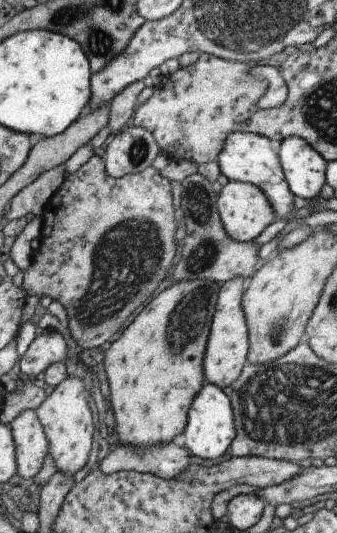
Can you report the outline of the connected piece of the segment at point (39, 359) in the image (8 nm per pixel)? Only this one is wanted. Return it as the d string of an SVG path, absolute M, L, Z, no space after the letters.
M43 331L28 345L25 353L19 357L20 374L25 378L33 378L52 362L64 362L67 348L59 331Z

